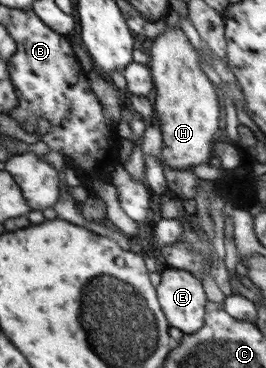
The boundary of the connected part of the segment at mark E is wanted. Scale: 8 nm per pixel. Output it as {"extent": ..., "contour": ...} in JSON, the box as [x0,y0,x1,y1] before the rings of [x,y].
{"extent":[157,268,209,334],"contour":[[[174,268],[162,271],[157,297],[171,327],[192,334],[204,326],[209,300],[201,280],[191,272]]]}

